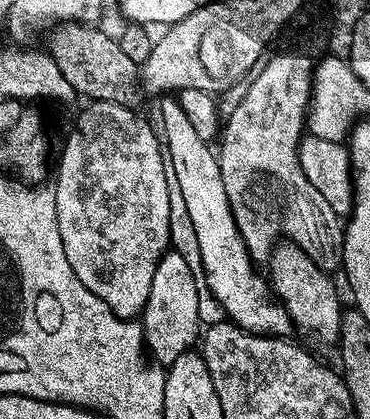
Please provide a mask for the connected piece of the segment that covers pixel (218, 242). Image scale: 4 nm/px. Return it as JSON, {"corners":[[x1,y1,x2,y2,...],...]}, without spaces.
{"corners":[[165,95,160,101,161,121,165,124,163,149,168,164,175,167,175,179,179,179,179,191,183,191,187,215,191,215,191,227,195,227,195,239,199,243,207,287,225,309,226,318,240,329,266,335,288,334,288,329,291,329,289,313,279,303,275,303,268,280,262,274,261,277,257,274,258,266,239,235,239,227,235,227,231,203,227,199,227,191,223,191,218,154,209,150,210,142,199,139,195,126,187,120,187,115,183,115,183,107,179,107,176,99]]}

